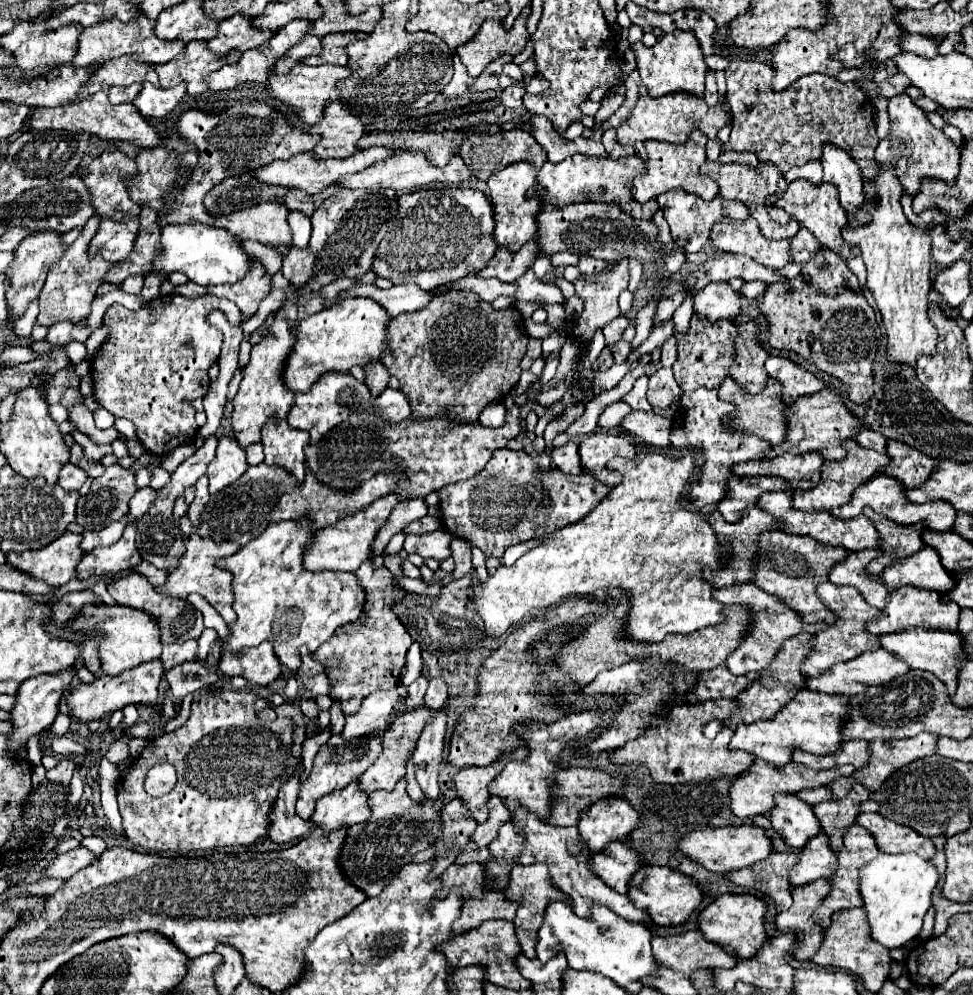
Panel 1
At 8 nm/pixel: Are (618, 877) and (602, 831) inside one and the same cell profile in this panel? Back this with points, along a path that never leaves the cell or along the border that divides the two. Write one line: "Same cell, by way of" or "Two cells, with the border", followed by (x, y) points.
Two cells, with the border (592, 853), (601, 852), (601, 850), (604, 850), (605, 846), (610, 845), (611, 842), (623, 840)

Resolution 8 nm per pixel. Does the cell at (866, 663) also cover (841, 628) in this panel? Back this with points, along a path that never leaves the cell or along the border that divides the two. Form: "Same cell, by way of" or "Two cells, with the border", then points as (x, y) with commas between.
Two cells, with the border (834, 666), (836, 663), (848, 662), (853, 660), (853, 658), (857, 658), (857, 656), (861, 656), (866, 651), (878, 650), (878, 647), (880, 647)

